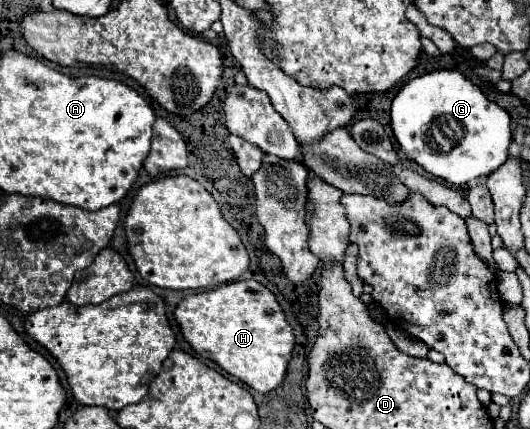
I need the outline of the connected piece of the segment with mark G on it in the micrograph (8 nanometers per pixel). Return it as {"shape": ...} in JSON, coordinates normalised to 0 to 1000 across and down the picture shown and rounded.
{"shape":[[[825,161],[775,184],[742,231],[738,296],[745,324],[772,371],[787,375],[806,403],[832,413],[851,431],[877,431],[892,417],[926,408],[960,371],[960,338],[968,324],[960,263],[938,240],[923,235],[919,221],[866,161]]]}

